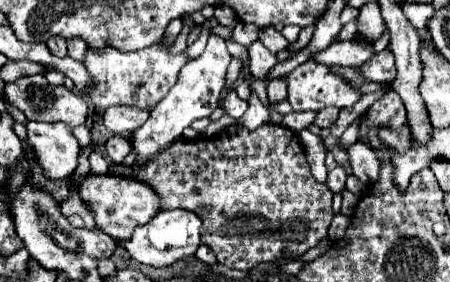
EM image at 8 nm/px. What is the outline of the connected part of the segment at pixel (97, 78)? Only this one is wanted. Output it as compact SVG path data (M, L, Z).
M161 39L159 43L139 49L139 51L121 51L113 45L105 45L99 51L87 49L83 65L91 75L91 85L87 87L87 95L97 109L107 109L113 105L131 105L139 109L155 109L157 103L169 93L169 89L177 83L179 71L185 63L189 63L187 53L171 53L173 45L165 45Z

